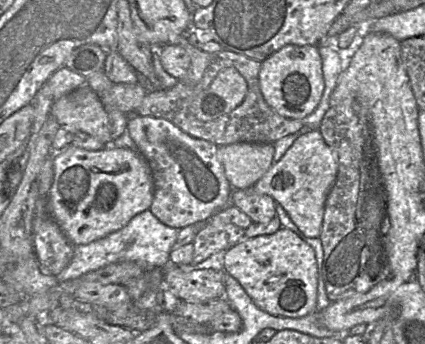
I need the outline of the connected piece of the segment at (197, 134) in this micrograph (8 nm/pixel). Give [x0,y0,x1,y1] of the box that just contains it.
[135,34,344,146]

